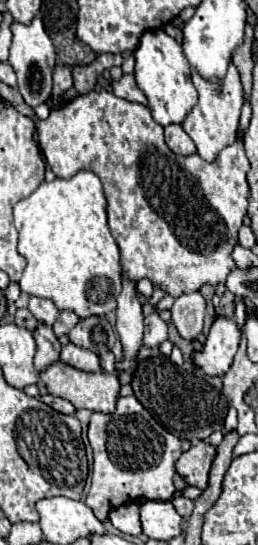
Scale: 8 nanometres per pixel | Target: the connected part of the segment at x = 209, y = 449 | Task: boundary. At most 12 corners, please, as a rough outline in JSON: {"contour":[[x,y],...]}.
{"contour":[[198,441],[176,461],[188,485],[206,489],[216,447]]}

